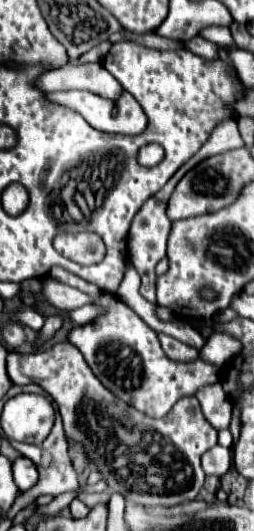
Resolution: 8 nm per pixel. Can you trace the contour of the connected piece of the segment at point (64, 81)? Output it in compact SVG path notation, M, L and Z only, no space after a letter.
M66 63L60 69L52 69L42 73L34 85L40 91L66 91L66 89L86 89L110 101L116 101L124 89L122 85L100 65L86 63L76 67L74 63Z

